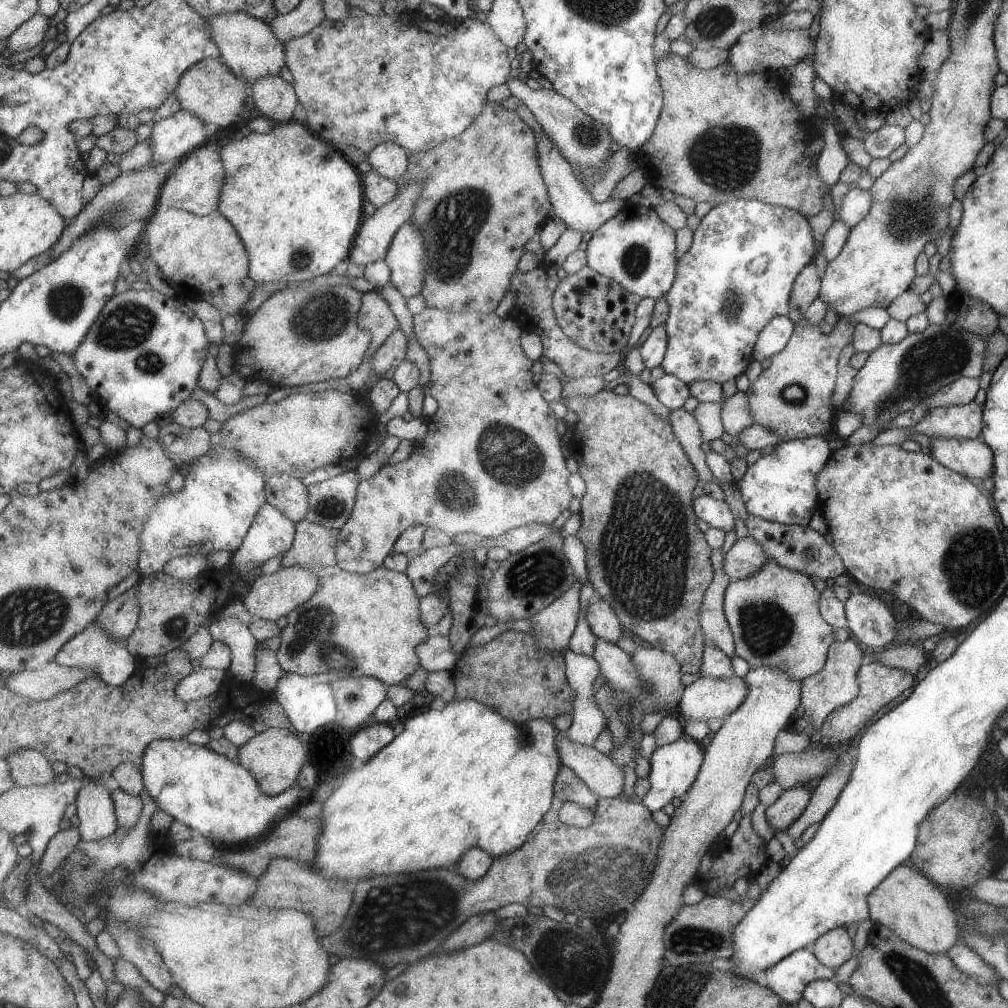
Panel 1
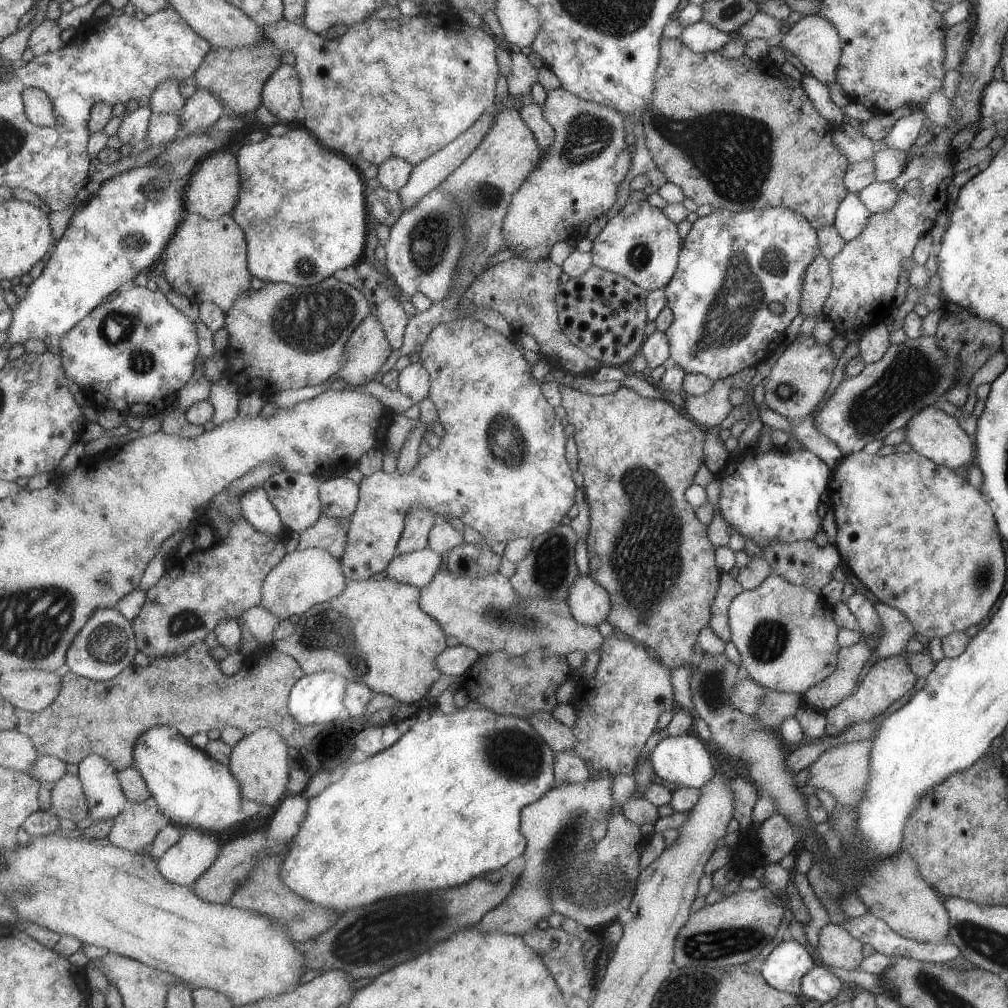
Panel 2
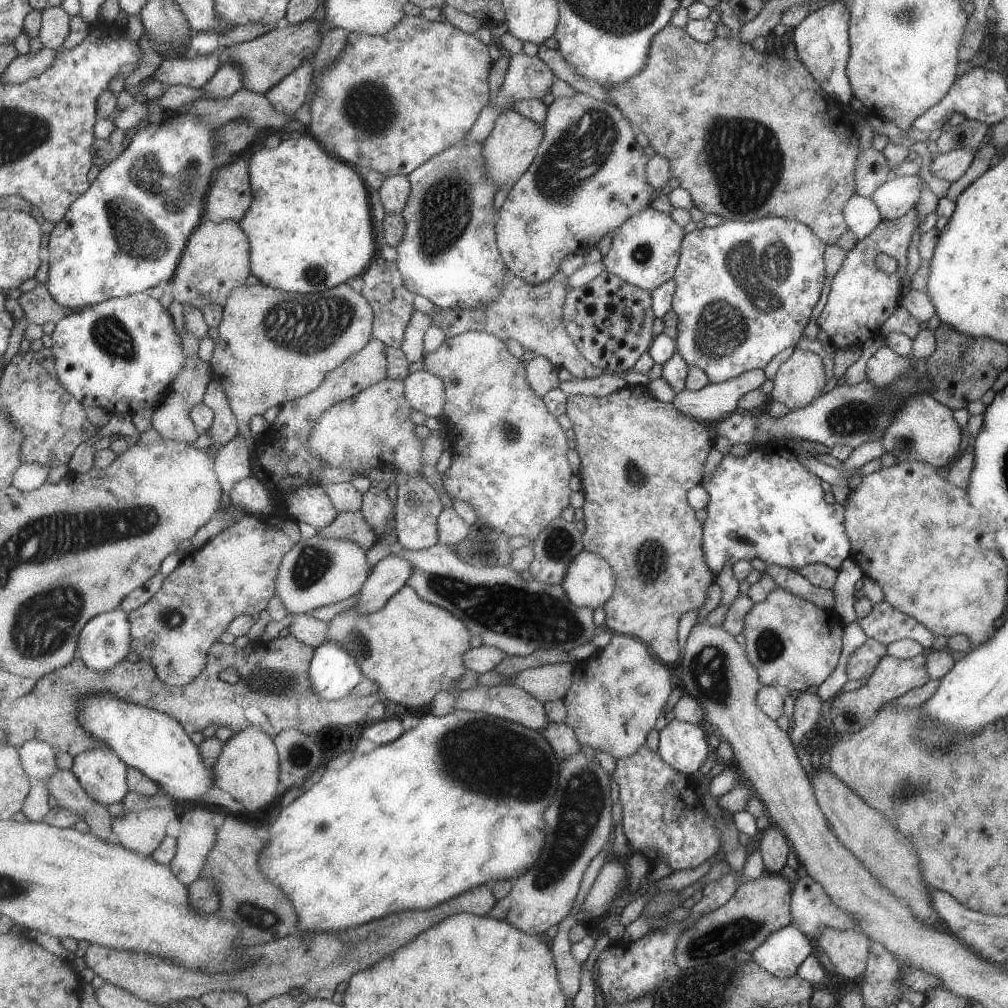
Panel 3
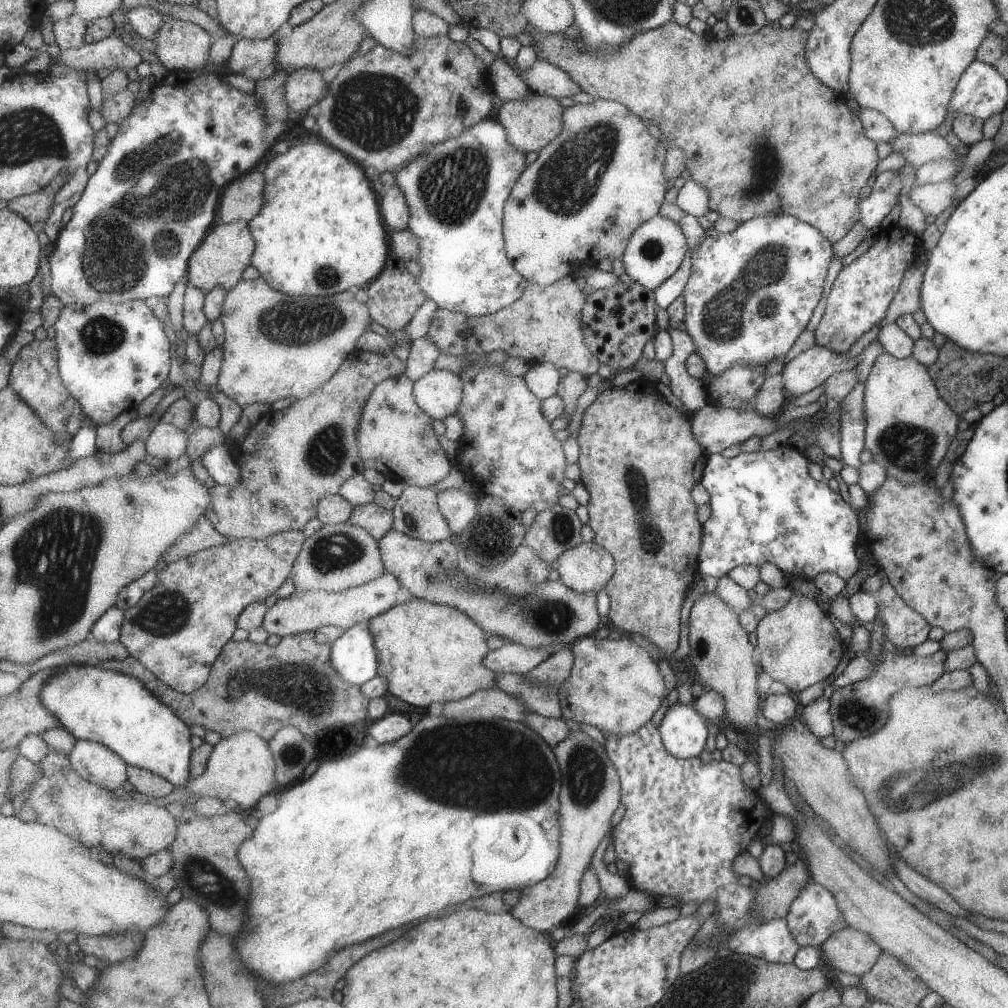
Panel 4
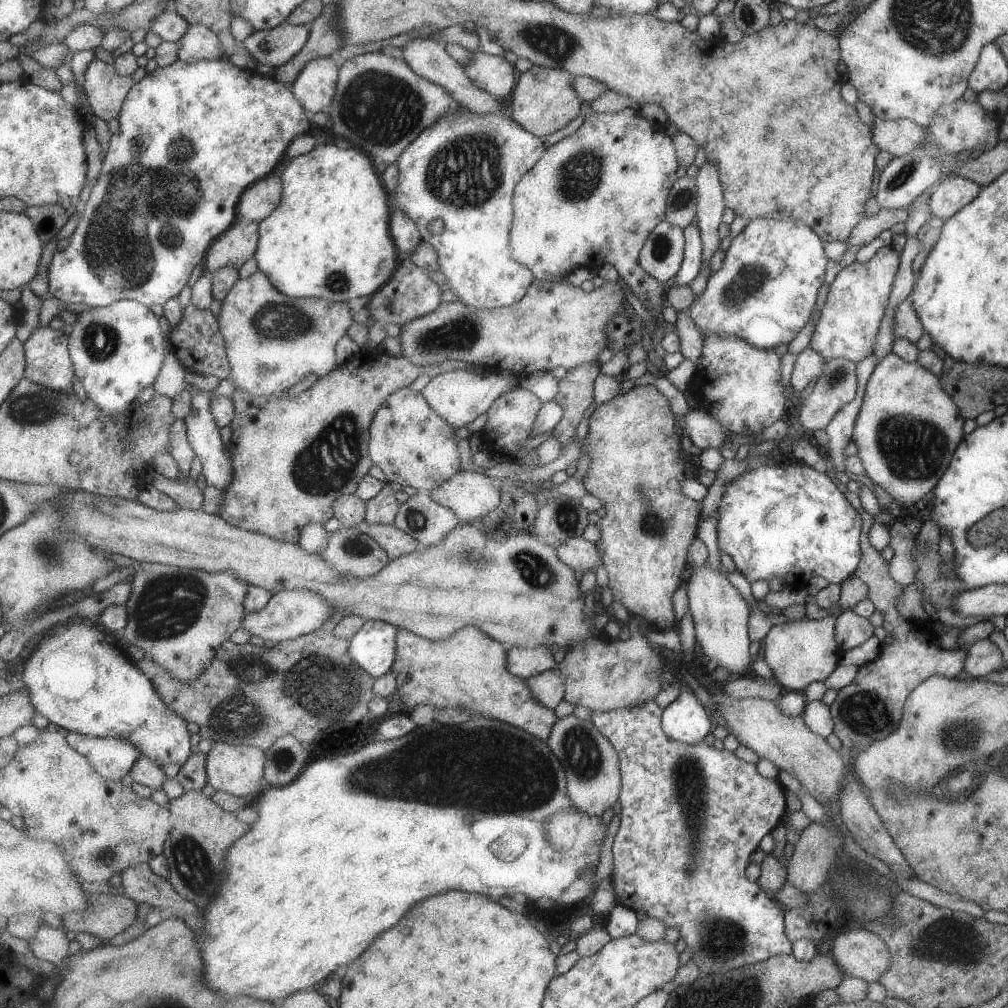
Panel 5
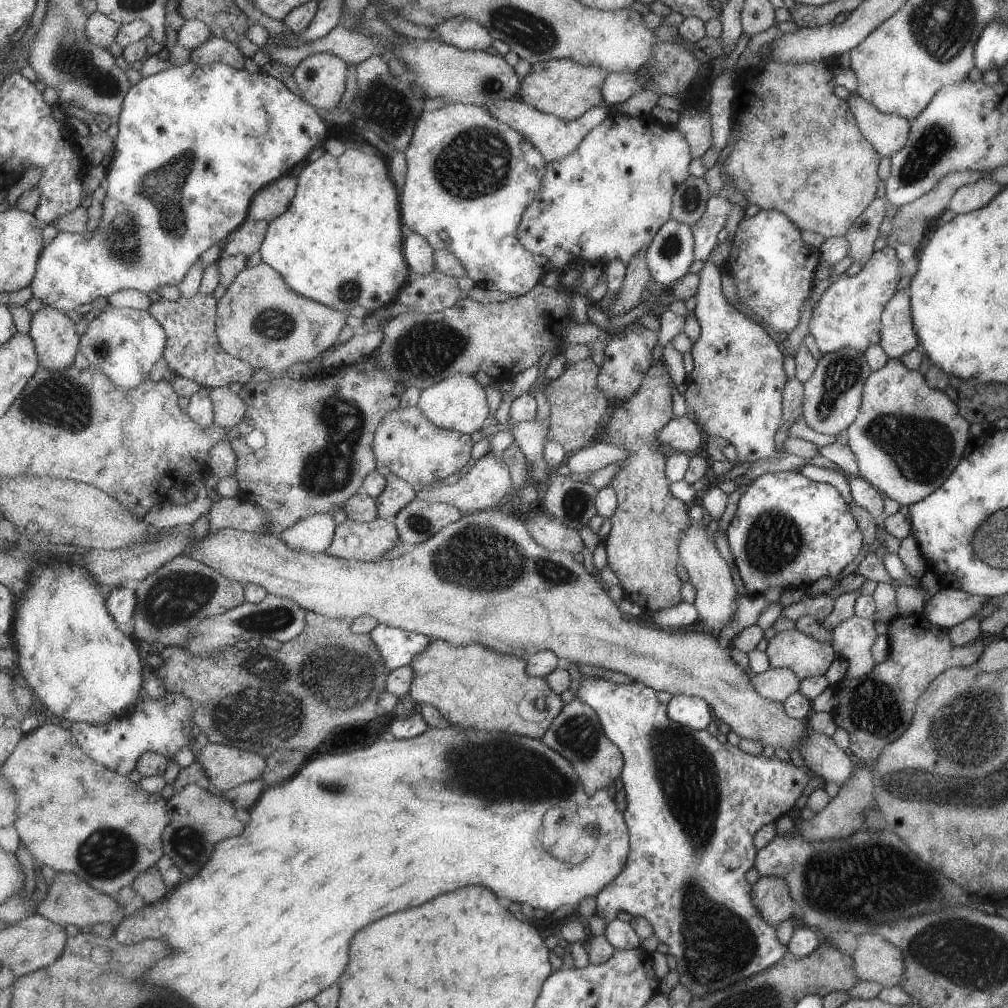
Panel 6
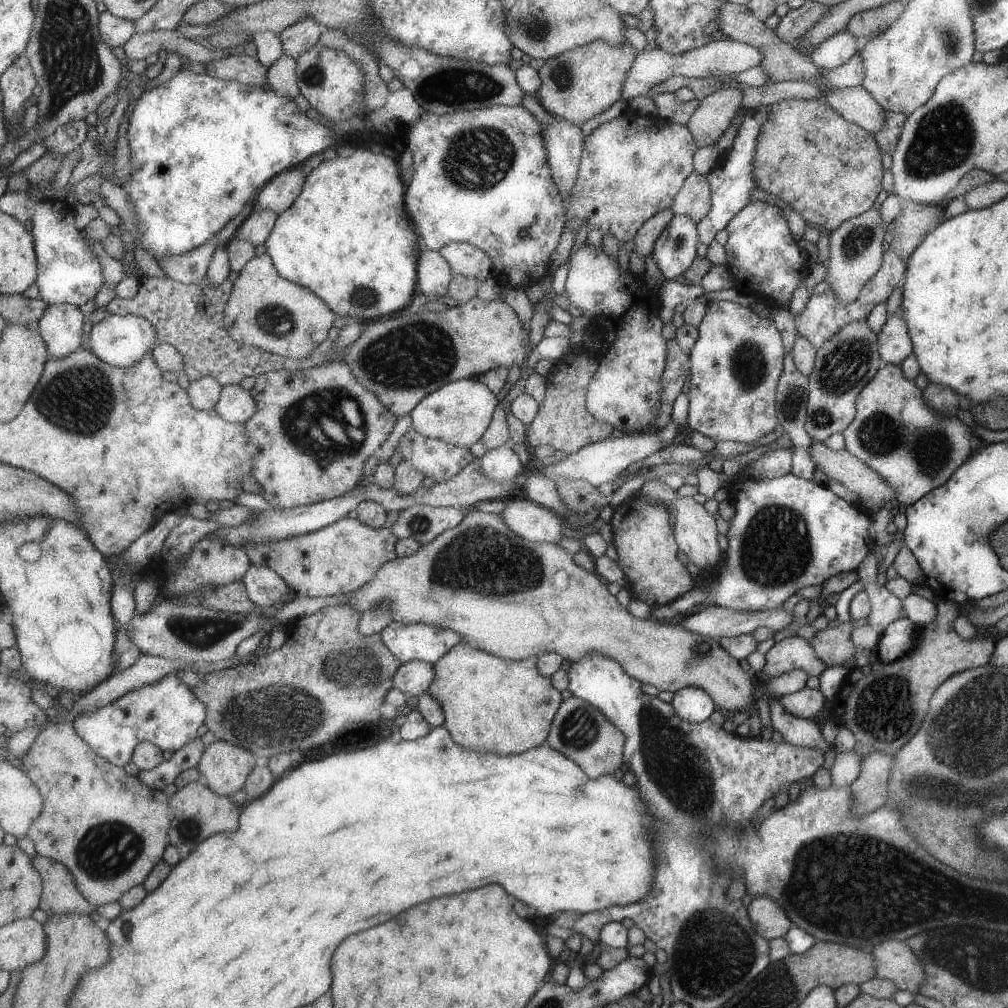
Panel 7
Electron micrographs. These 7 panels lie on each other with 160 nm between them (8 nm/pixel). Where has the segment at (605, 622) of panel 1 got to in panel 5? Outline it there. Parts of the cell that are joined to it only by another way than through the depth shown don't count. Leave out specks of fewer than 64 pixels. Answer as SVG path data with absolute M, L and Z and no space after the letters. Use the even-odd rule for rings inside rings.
M571 537L561 542L555 548L556 555L573 571L585 572L586 570L596 570L596 566L601 563L595 544L583 539L583 537Z

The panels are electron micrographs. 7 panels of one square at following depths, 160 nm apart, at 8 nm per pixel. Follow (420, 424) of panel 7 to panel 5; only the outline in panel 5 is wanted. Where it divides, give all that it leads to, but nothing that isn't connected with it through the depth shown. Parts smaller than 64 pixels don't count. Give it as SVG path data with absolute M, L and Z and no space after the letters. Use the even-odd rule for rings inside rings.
M456 369L435 375L421 391L428 403L457 429L471 424L481 414L487 413L497 398L515 385L519 386L519 382L519 378L512 371L491 371L487 377L484 377L473 371Z

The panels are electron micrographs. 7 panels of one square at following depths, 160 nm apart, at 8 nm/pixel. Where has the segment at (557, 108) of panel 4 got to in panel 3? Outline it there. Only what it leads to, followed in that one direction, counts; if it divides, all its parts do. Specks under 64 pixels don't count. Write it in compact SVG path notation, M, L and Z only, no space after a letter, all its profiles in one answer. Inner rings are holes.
M510 107L499 115L495 128L484 144L484 157L490 177L498 182L498 187L514 184L525 174L532 160L536 156L537 147L540 146L545 135L544 126L537 121L529 120L520 112Z

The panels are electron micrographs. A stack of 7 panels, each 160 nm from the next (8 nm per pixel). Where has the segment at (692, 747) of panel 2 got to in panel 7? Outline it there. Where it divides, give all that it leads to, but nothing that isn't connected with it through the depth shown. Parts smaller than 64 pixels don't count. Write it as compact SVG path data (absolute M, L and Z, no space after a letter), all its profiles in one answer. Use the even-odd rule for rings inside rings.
M685 686L677 690L670 704L677 717L691 724L699 724L707 720L716 711L716 706L708 693L693 686Z

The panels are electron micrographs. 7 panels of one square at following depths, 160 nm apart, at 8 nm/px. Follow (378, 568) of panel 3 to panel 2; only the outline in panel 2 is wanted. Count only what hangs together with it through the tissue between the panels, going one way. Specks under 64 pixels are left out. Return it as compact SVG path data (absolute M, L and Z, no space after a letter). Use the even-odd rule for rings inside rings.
M429 546L414 553L396 556L386 568L387 577L393 580L418 586L427 586L445 565L445 556L435 552Z

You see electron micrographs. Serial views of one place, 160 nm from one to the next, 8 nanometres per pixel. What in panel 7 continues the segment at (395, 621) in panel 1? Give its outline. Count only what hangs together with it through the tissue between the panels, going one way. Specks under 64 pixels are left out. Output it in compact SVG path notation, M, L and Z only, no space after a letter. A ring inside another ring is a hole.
M465 640L453 647L443 659L435 664L435 680L427 693L437 697L442 704L446 712L444 725L452 732L452 737L457 744L499 755L516 755L527 751L528 748L543 744L562 699L550 677L538 672L536 658L532 656L516 661L498 657L483 649L475 648Z

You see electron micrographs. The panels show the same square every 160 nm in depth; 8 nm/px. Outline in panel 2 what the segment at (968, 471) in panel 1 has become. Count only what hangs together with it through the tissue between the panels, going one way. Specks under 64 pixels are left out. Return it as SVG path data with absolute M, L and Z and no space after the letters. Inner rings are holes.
M934 405L922 408L904 424L904 440L910 450L932 460L935 464L947 468L961 468L973 456L973 439L967 436L954 416L938 409Z

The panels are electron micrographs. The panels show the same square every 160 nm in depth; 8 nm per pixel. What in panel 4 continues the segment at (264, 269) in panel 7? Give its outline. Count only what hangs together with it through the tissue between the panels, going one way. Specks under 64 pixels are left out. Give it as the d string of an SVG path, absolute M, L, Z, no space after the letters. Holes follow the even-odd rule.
M259 276L256 279L241 279L240 283L226 294L221 320L225 330L225 340L221 346L224 350L224 363L218 382L218 388L227 397L235 400L241 409L253 403L272 403L275 402L275 400L279 400L279 398L289 398L289 396L294 396L297 399L304 399L306 396L309 396L312 392L315 392L317 388L329 382L331 378L335 376L335 373L340 370L341 365L345 364L349 356L359 349L357 346L358 340L361 338L361 335L369 331L369 324L373 321L365 300L357 298L356 294L353 294L351 290L326 297L290 296L273 288L263 276Z

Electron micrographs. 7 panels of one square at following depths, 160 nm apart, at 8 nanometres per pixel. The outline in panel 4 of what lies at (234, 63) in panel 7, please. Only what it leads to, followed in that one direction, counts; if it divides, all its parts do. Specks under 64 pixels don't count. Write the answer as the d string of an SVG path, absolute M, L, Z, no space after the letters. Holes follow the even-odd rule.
M164 15L164 23L153 41L165 68L196 71L210 59L214 38L201 25Z

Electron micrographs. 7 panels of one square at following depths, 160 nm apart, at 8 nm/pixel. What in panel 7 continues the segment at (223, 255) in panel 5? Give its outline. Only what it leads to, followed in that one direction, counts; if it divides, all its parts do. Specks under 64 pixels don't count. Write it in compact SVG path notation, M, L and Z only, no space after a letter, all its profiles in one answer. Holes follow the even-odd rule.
M252 210L251 214L237 228L235 236L241 240L252 242L255 246L265 245L279 218L280 215L274 210Z

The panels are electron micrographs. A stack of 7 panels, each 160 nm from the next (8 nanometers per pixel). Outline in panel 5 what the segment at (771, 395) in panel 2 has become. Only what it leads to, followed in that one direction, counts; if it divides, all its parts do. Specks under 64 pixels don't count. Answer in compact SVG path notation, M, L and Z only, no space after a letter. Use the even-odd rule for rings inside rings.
M808 346L797 353L790 374L790 383L793 390L799 394L813 378L817 380L825 361L822 356L813 352L813 349Z

